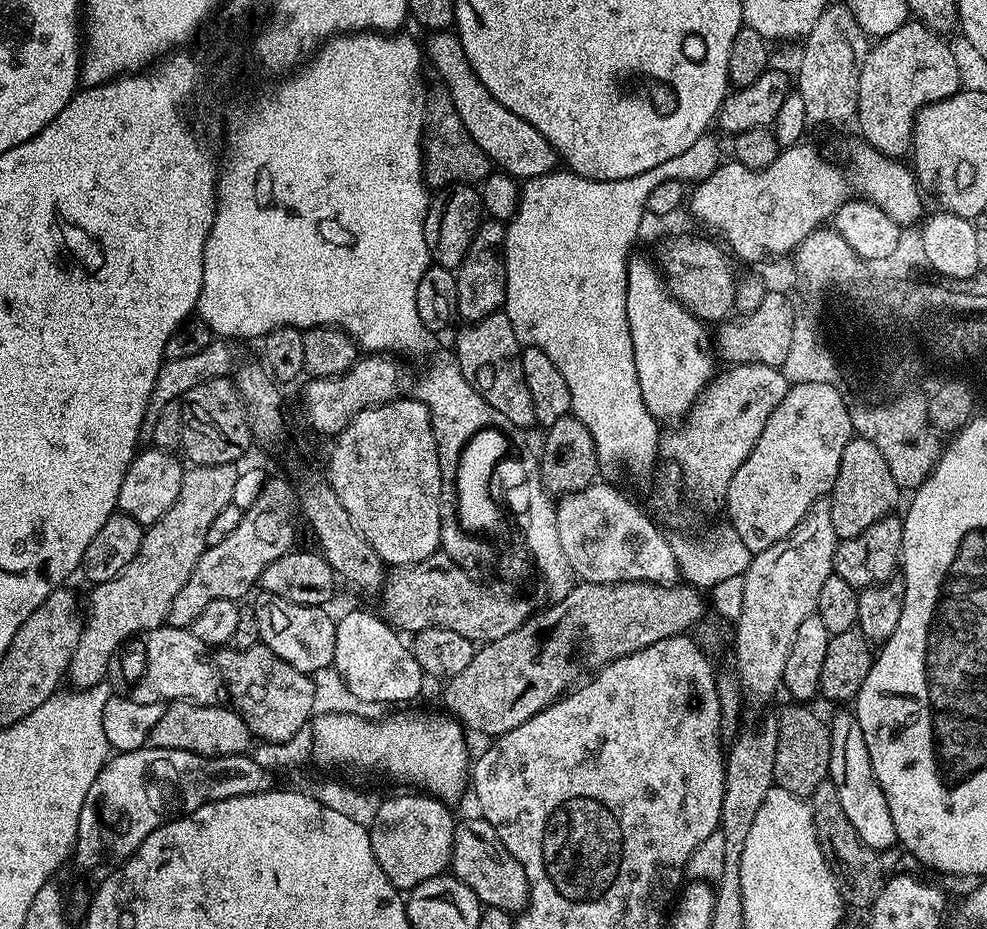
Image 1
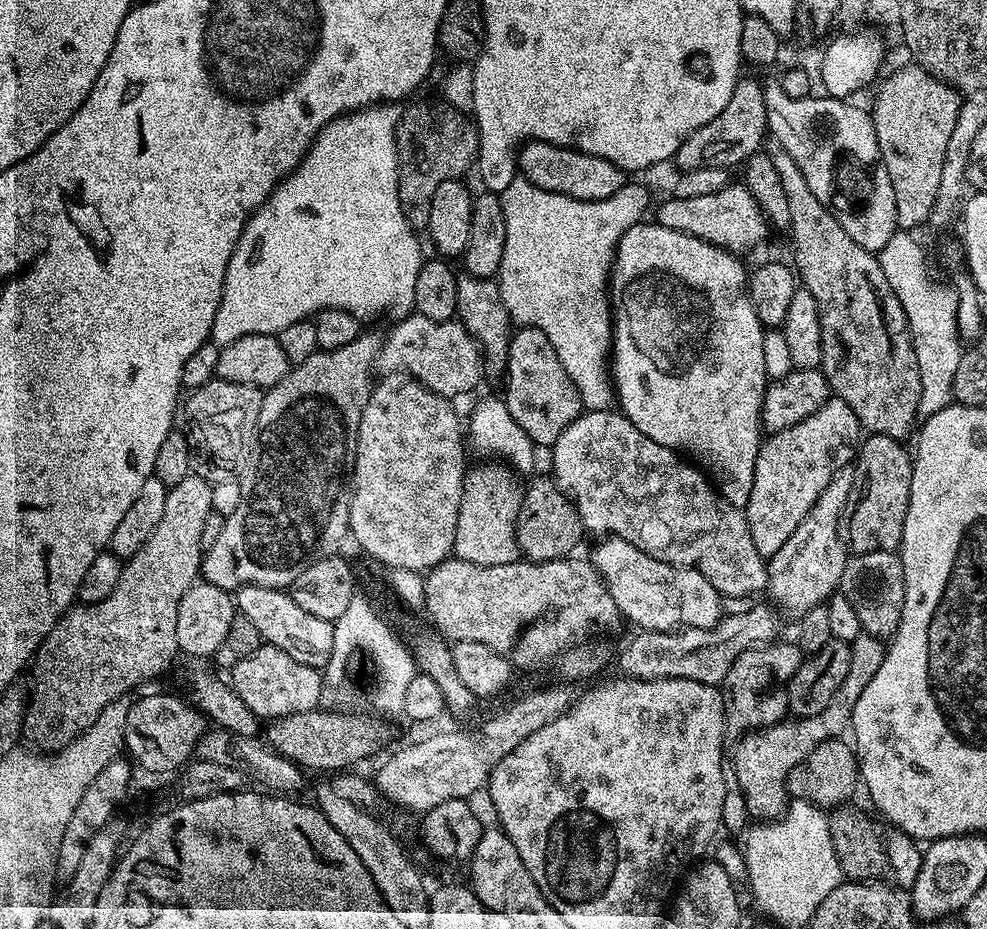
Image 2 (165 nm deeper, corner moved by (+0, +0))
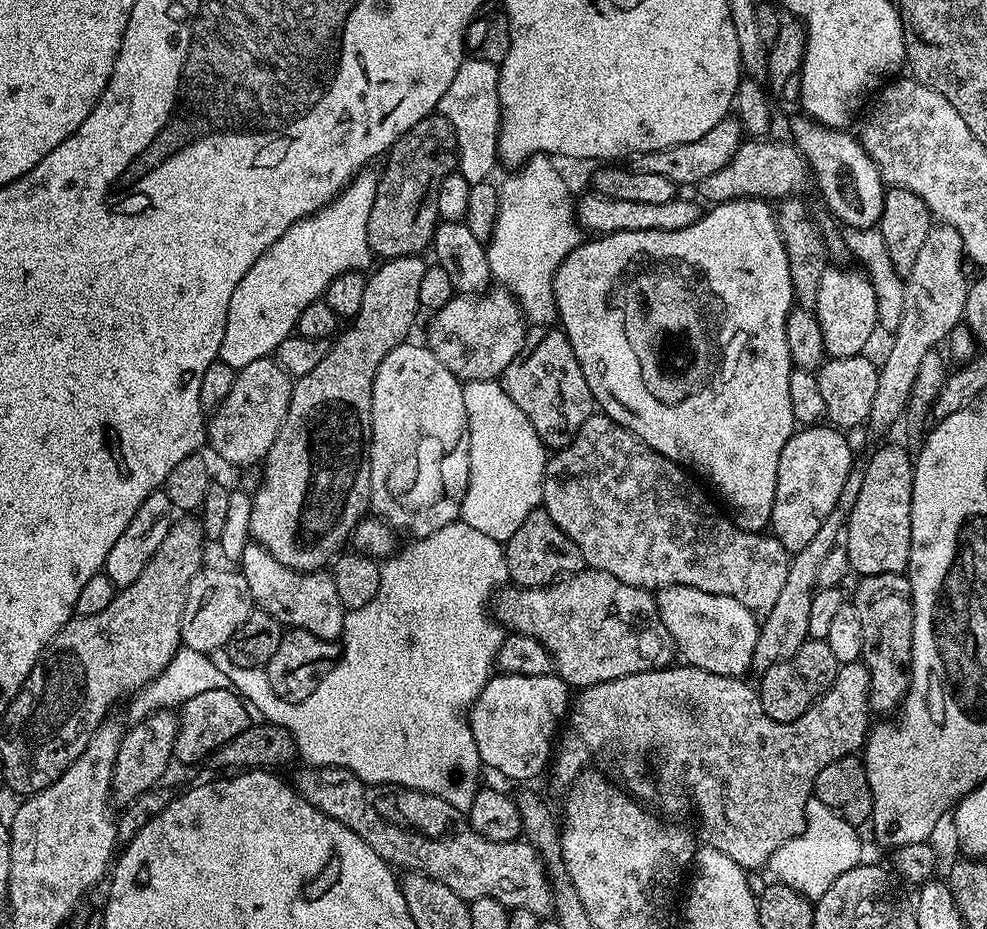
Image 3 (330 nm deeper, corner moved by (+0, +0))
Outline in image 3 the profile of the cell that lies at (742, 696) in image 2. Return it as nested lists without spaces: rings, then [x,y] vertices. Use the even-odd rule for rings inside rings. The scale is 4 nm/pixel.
[[[854,466],[846,478],[846,486],[842,486],[842,494],[838,494],[838,502],[834,510],[830,510],[830,518],[822,522],[822,530],[814,534],[808,545],[802,546],[788,561],[788,573],[786,574],[786,586],[782,586],[782,594],[778,594],[778,602],[774,602],[772,608],[767,609],[765,618],[760,624],[758,634],[758,646],[754,646],[754,658],[752,668],[763,670],[774,666],[780,660],[790,658],[797,650],[803,646],[808,639],[810,630],[810,602],[812,593],[816,591],[818,585],[818,568],[826,559],[826,554],[838,546],[842,533],[848,527],[848,515],[850,510],[854,510],[854,498],[858,498],[858,493],[862,491],[862,478],[864,469]]]

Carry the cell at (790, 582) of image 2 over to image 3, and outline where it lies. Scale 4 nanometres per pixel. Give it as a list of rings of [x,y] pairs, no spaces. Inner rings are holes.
[[[937,223],[930,234],[926,234],[926,242],[922,242],[918,250],[918,259],[903,281],[902,314],[894,331],[896,341],[884,364],[882,360],[878,374],[878,391],[866,421],[870,431],[884,432],[899,422],[900,415],[905,415],[923,359],[934,352],[935,344],[943,345],[951,332],[962,324],[970,287],[969,277],[964,277],[964,264],[966,253],[962,234],[948,224]]]

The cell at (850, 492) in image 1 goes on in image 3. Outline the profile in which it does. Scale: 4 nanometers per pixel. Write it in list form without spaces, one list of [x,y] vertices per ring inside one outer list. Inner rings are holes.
[[[884,444],[863,465],[862,491],[854,498],[854,510],[848,515],[848,527],[843,537],[843,547],[848,550],[848,566],[857,577],[874,574],[904,574],[910,558],[910,510],[912,509],[912,470],[914,456],[900,444]]]

